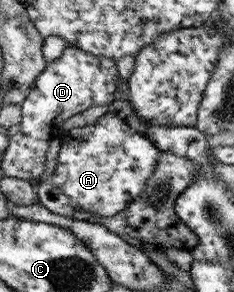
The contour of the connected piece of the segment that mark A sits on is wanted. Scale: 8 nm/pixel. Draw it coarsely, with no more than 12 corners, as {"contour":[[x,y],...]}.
{"contour":[[115,113],[68,132],[49,181],[111,217],[160,149]]}

